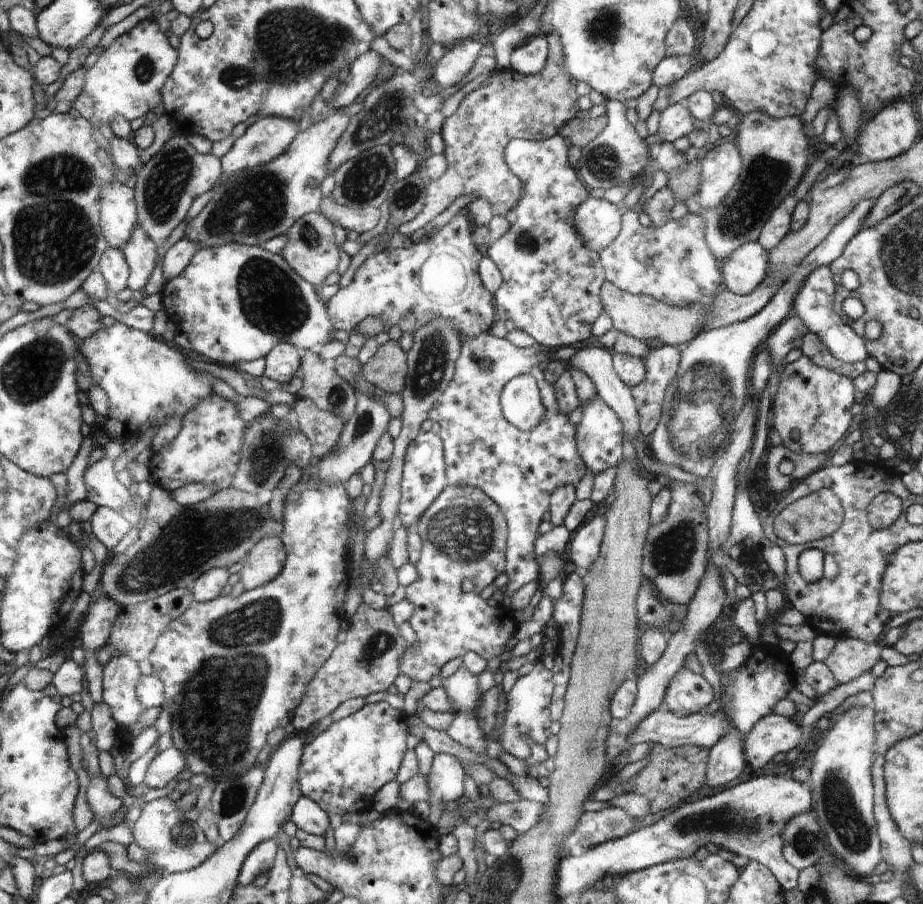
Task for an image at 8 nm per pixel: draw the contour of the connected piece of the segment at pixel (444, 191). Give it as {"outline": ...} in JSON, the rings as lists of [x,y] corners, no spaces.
{"outline":[[[548,33],[546,38],[549,45],[548,59],[539,74],[525,76],[512,68],[502,71],[495,69],[496,73],[488,86],[482,86],[482,88],[470,92],[460,102],[456,112],[449,118],[445,118],[440,134],[444,139],[444,145],[446,145],[443,154],[448,162],[447,170],[436,181],[427,180],[427,198],[423,210],[412,221],[400,225],[396,232],[410,238],[416,230],[426,228],[436,217],[444,213],[444,210],[453,205],[459,197],[465,195],[484,198],[491,205],[493,216],[506,217],[508,212],[519,205],[519,201],[523,197],[523,182],[507,167],[507,162],[504,159],[507,146],[513,139],[544,141],[554,137],[560,127],[581,115],[576,82],[571,79],[565,69],[560,38],[555,33]]]}

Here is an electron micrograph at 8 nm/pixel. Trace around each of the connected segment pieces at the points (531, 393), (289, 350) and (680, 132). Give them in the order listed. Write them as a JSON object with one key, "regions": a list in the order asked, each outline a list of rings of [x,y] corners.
{"regions":[[[[528,375],[512,378],[502,393],[502,410],[507,422],[517,430],[534,430],[546,412],[537,381]]],[[[280,343],[267,355],[263,376],[282,384],[289,382],[300,368],[300,359],[294,346]]],[[[672,103],[661,112],[660,127],[657,136],[666,143],[688,137],[697,129],[699,123],[690,115],[690,112],[680,103]]]]}

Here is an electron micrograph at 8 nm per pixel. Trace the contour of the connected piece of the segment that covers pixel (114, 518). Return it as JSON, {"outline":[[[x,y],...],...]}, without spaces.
{"outline":[[[97,507],[90,524],[91,532],[108,549],[110,554],[132,526],[122,514],[107,507]]]}

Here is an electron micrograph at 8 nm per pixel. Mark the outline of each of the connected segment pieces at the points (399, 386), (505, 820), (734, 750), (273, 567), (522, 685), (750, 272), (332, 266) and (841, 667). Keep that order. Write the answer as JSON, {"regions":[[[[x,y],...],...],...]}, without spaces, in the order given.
{"regions":[[[[389,340],[362,366],[369,384],[386,393],[401,394],[407,374],[407,352],[398,341]]],[[[520,798],[514,803],[490,803],[490,810],[486,814],[490,824],[498,822],[514,829],[518,836],[531,830],[540,823],[541,815],[545,808],[542,803],[528,801]]],[[[732,726],[728,734],[709,749],[707,784],[712,787],[727,787],[744,772],[746,765],[743,736]]],[[[264,536],[245,558],[235,580],[240,580],[244,590],[250,591],[266,586],[283,573],[287,552],[280,537]]],[[[541,662],[529,665],[518,676],[512,690],[506,696],[506,711],[501,728],[500,742],[506,753],[515,756],[518,760],[526,760],[532,754],[530,744],[545,744],[551,735],[552,721],[549,709],[553,693],[552,672],[547,670]]],[[[746,242],[720,263],[722,288],[737,295],[749,295],[768,274],[769,252],[758,242]]],[[[309,213],[301,217],[287,231],[287,242],[281,255],[290,264],[292,270],[312,286],[323,286],[326,278],[336,272],[340,263],[341,246],[338,248],[335,240],[335,226],[321,213]]],[[[840,639],[836,642],[834,651],[823,662],[840,685],[847,684],[861,674],[872,671],[873,667],[881,660],[881,649],[882,645],[877,643],[864,643],[857,639]]]]}

